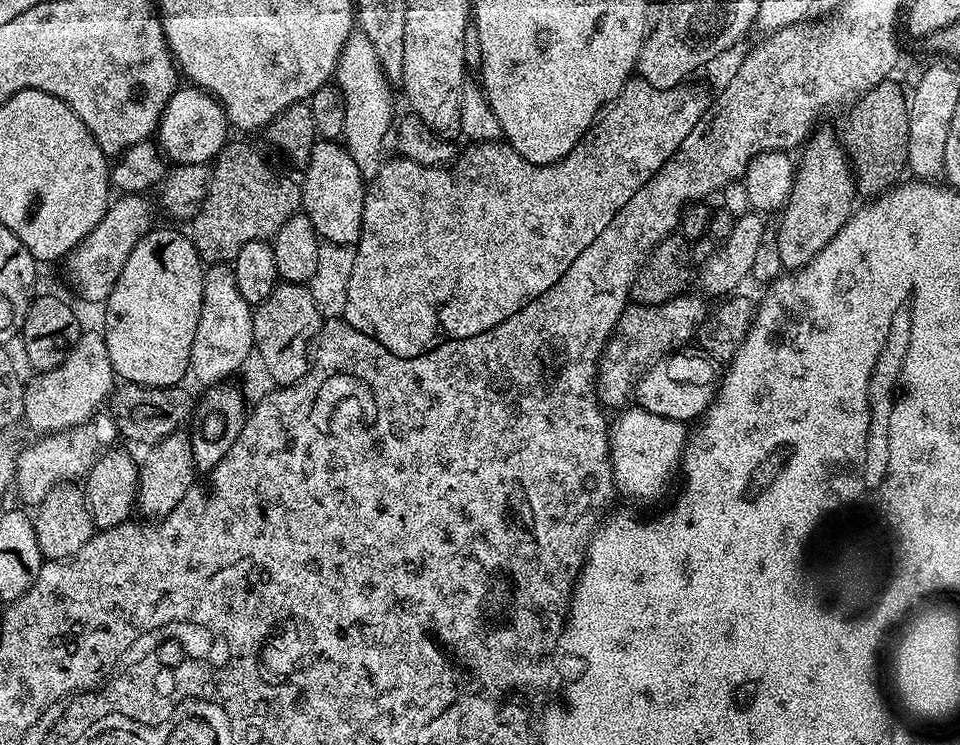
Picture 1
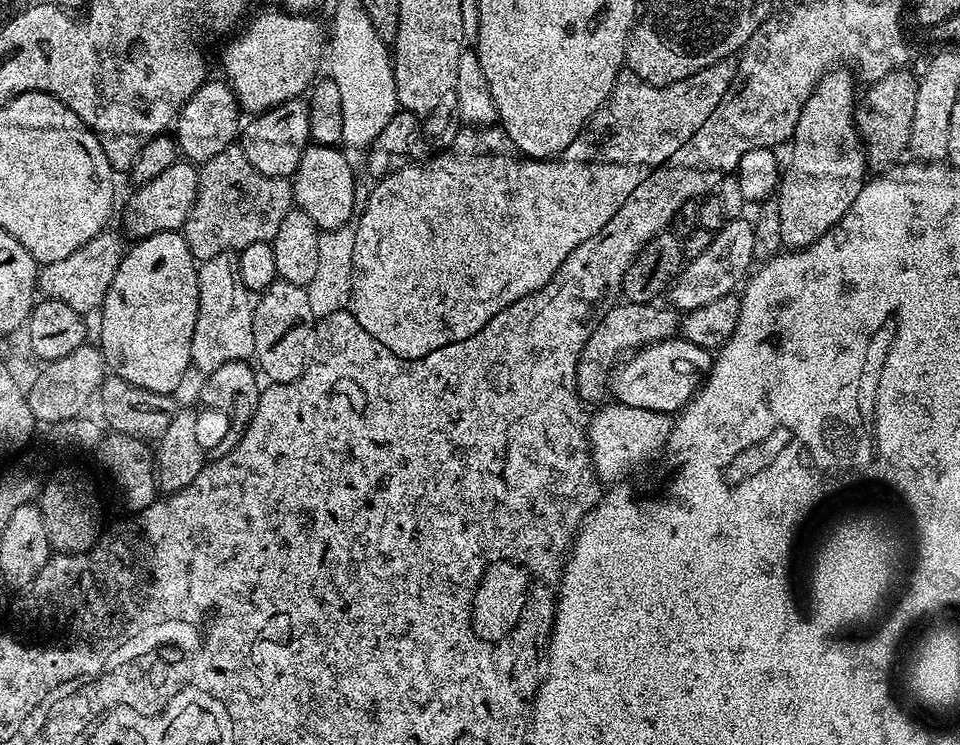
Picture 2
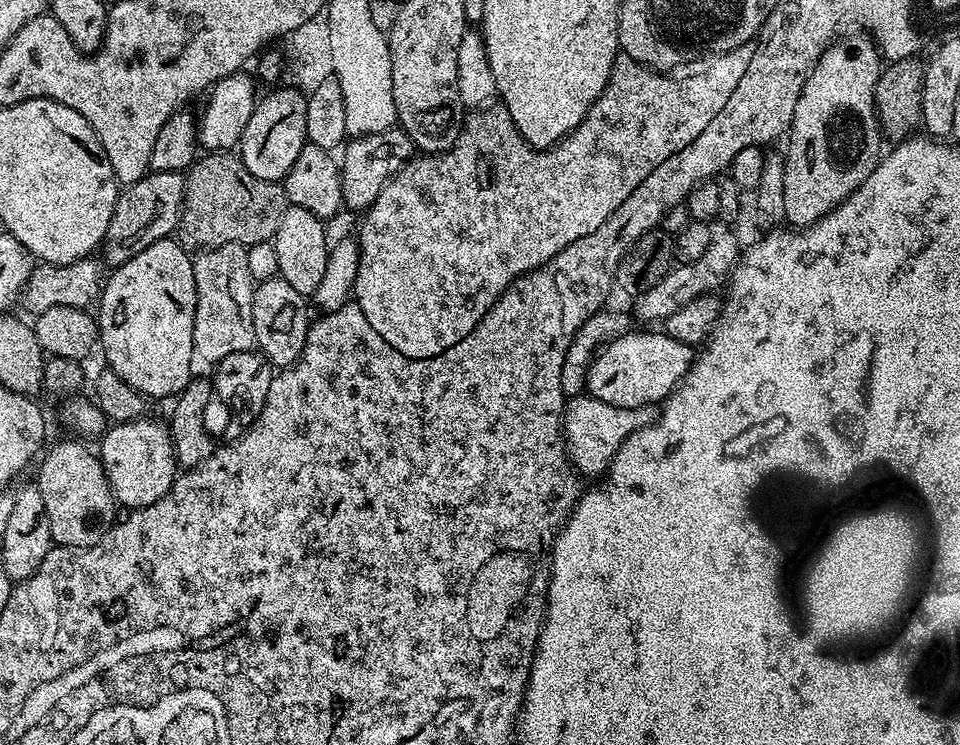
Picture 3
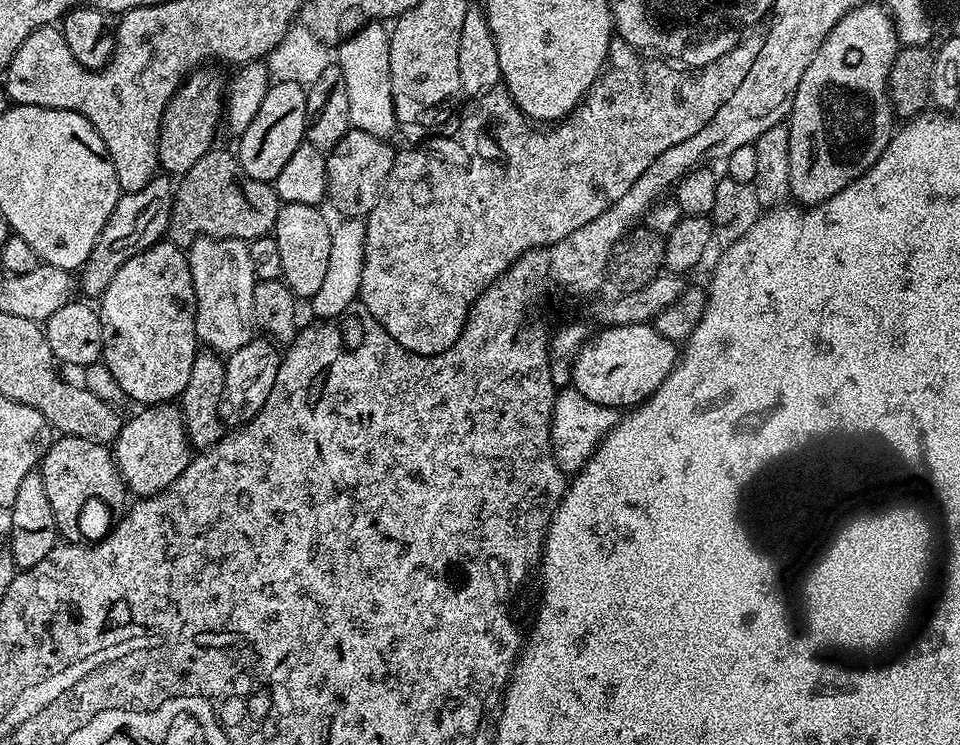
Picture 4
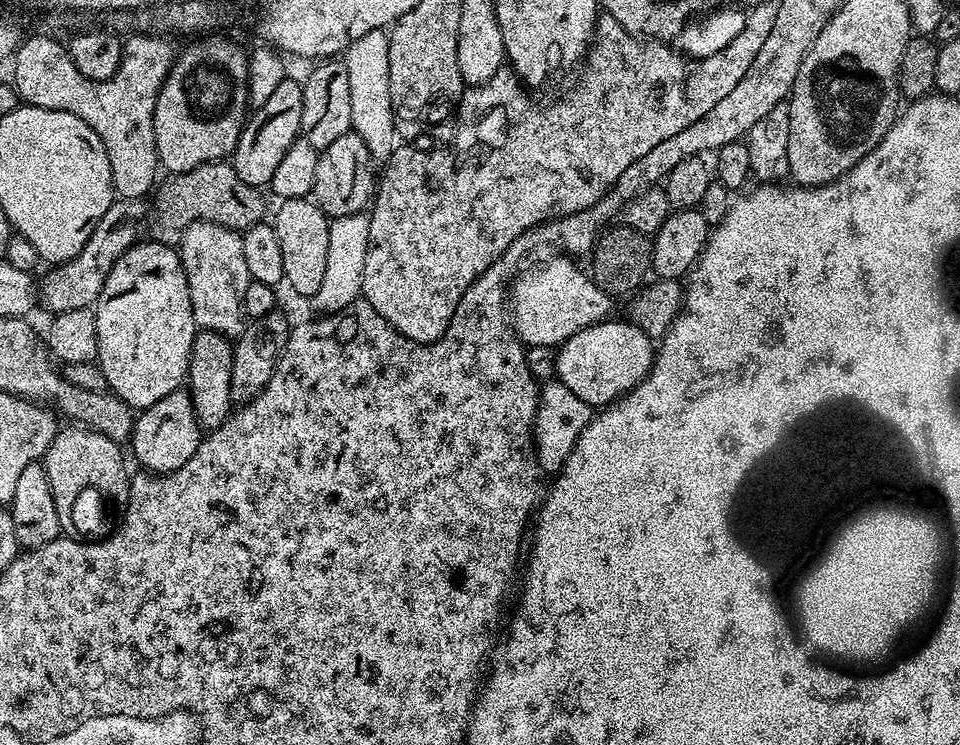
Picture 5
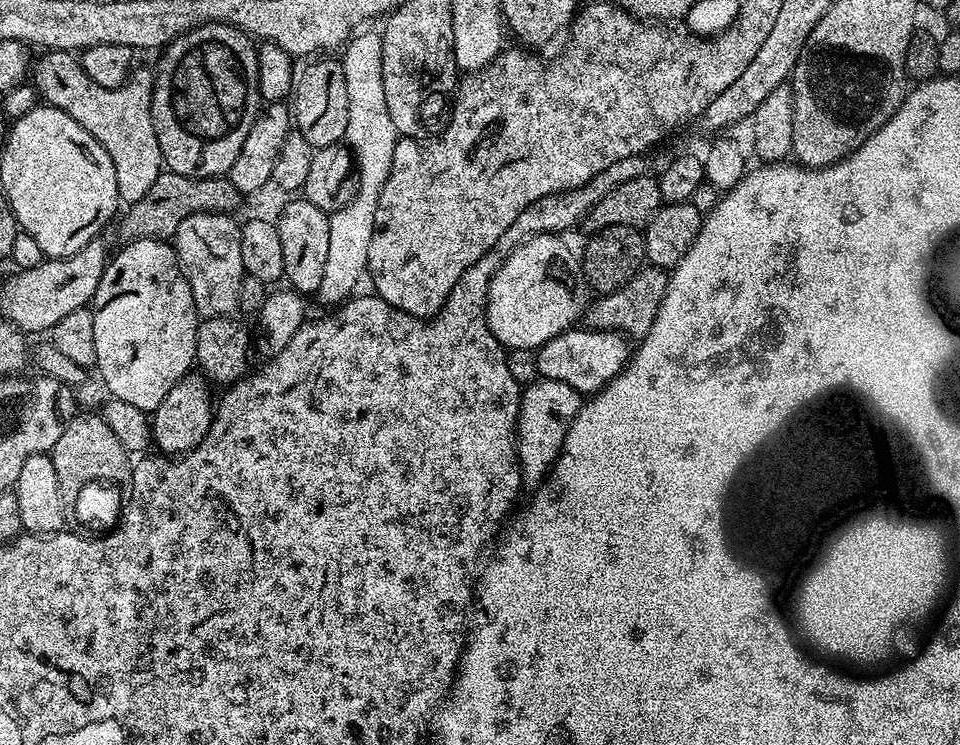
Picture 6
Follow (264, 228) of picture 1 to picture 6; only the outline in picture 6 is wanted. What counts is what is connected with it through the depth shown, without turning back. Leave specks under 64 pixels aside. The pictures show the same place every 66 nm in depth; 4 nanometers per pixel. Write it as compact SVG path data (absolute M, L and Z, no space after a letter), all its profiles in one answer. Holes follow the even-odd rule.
M163 171L150 186L150 194L146 198L138 198L138 202L127 205L124 217L121 215L120 232L125 237L125 241L133 240L163 240L171 241L176 235L178 225L182 223L182 218L190 218L190 214L199 212L223 212L225 214L235 213L235 208L242 200L241 193L224 176L211 176L195 180L192 176L174 174L170 171Z

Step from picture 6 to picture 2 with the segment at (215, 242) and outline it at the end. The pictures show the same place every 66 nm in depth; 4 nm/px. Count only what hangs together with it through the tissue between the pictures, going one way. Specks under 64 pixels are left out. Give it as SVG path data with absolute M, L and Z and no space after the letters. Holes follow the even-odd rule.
M229 250L199 265L198 318L194 326L194 338L190 342L191 367L201 374L209 374L218 366L239 360L251 361L254 356L252 333L253 293L248 291L238 274L238 255Z

